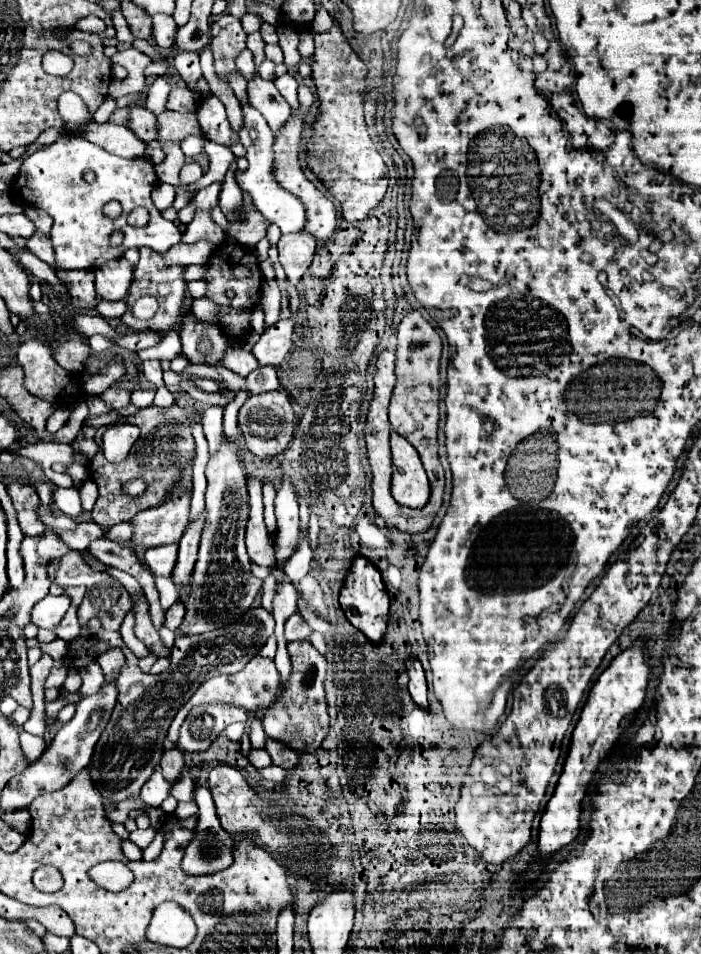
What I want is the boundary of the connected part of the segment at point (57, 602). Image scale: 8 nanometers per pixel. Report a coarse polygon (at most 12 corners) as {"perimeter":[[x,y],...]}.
{"perimeter":[[48,594],[34,604],[30,620],[54,630],[70,606],[68,596]]}

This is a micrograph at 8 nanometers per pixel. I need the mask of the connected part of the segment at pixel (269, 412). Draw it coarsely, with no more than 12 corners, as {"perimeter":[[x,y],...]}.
{"perimeter":[[284,390],[248,396],[238,426],[254,456],[288,448],[296,418]]}

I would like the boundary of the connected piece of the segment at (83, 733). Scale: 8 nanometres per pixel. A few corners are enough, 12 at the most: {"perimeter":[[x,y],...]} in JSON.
{"perimeter":[[118,690],[78,702],[50,748],[2,792],[22,810],[90,764]]}

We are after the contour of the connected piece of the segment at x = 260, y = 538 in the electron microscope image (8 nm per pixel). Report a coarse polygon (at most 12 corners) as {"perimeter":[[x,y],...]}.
{"perimeter":[[248,478],[248,556],[254,564],[276,564],[264,526],[260,482]]}

